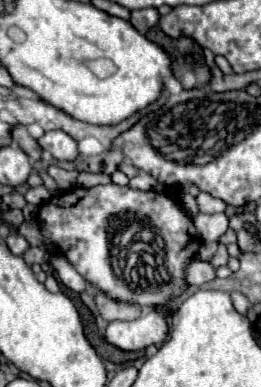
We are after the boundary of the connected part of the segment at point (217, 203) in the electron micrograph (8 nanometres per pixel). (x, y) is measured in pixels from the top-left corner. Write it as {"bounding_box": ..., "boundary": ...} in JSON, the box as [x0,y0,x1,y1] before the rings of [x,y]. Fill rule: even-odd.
{"bounding_box":[196,192,226,214],"boundary":[[[200,192],[196,197],[199,211],[202,214],[216,214],[216,212],[224,212],[226,210],[226,202],[220,198],[212,198],[210,194]]]}

